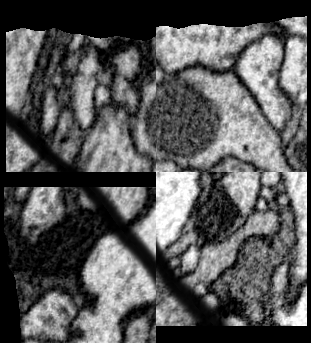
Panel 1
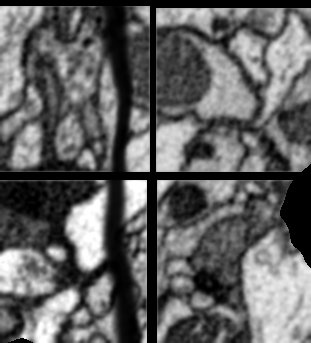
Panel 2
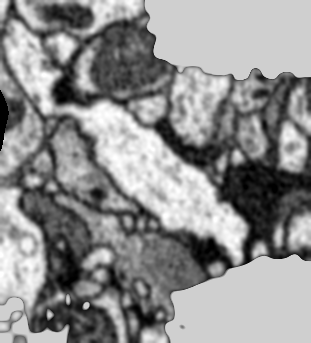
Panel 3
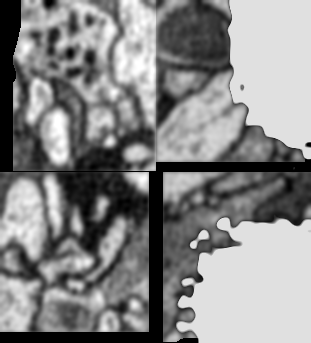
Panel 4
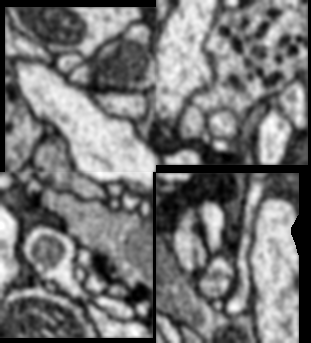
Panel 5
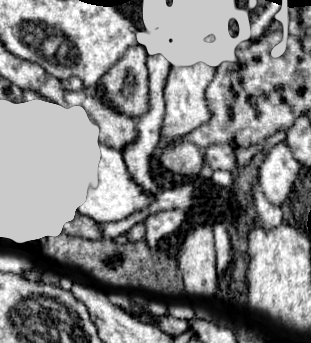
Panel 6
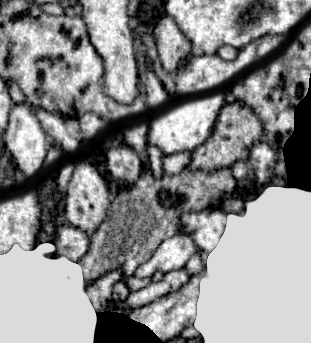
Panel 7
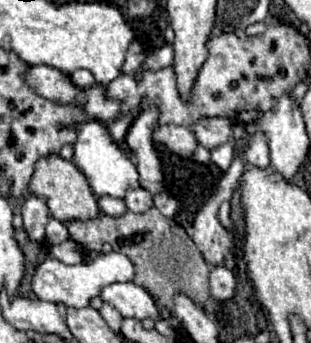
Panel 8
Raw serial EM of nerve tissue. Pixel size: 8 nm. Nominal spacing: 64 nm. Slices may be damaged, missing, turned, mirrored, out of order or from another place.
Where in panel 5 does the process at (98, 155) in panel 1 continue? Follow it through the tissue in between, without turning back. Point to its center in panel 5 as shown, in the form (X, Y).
(183, 68)

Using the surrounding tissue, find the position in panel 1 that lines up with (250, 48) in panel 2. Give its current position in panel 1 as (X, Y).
(258, 83)

